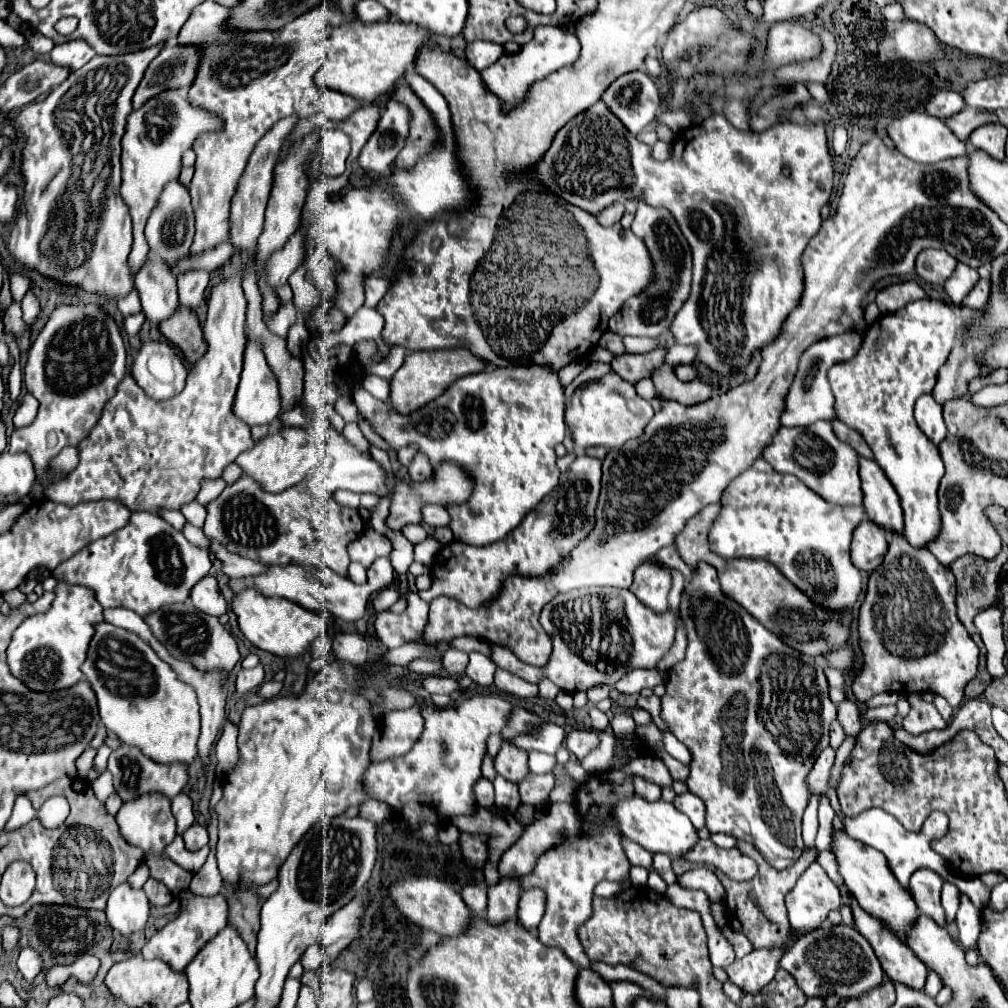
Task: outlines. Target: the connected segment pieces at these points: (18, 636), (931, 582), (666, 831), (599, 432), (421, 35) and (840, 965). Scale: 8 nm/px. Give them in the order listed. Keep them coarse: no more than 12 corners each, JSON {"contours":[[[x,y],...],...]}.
{"contours":[[[57,580],[55,600],[15,630],[11,672],[61,690],[81,664],[103,608]],[[891,534],[857,616],[855,700],[953,708],[979,648],[953,572]],[[619,800],[619,830],[649,852],[677,858],[697,842],[671,802]],[[615,372],[575,390],[575,446],[619,448],[653,408]],[[419,24],[331,28],[321,86],[373,102],[431,34]],[[845,924],[791,946],[781,968],[807,996],[853,998],[883,982]]]}

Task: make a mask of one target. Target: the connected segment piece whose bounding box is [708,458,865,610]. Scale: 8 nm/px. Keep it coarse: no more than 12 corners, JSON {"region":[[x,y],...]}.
{"region":[[759,458],[708,535],[763,558],[813,602],[861,592],[861,506],[829,504]]}

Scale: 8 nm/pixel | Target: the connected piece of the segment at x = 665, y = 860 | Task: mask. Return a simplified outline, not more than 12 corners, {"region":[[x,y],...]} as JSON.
{"region":[[653,856],[653,868],[667,884],[677,880],[671,870],[671,858]]}

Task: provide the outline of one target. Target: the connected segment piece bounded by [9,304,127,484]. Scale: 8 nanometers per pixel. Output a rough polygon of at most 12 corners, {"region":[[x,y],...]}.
{"region":[[57,306],[23,368],[41,402],[13,430],[49,484],[91,432],[125,374],[117,322]]}

